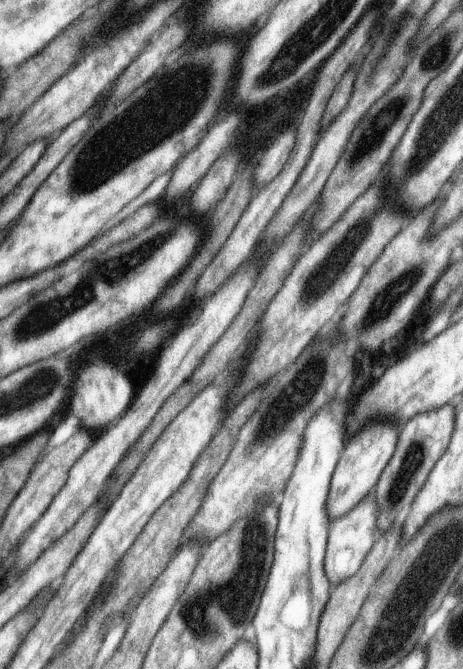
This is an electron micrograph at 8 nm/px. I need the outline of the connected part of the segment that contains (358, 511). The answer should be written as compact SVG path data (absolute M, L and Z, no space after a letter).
M372 493L368 494L348 515L334 519L329 526L324 568L331 588L354 576L366 555L372 550L380 532L377 530L377 504Z

